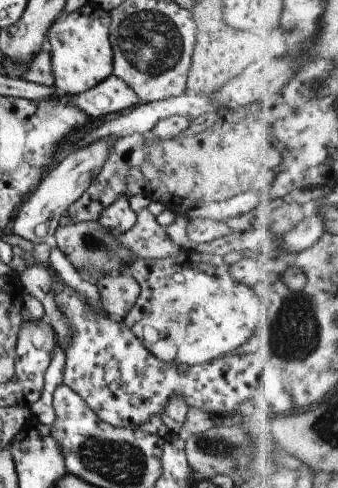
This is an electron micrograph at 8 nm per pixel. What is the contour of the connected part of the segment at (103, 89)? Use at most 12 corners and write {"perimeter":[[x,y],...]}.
{"perimeter":[[114,75],[94,88],[64,97],[89,118],[140,103]]}

